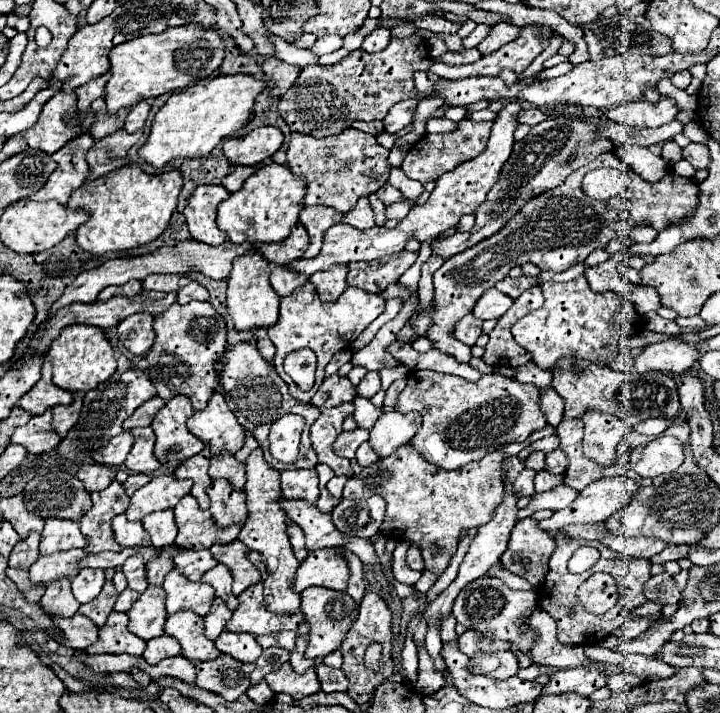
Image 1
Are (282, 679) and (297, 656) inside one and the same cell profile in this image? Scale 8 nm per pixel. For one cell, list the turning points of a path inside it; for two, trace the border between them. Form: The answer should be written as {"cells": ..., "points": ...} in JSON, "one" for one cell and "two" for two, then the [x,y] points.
{"cells":"two","points":[[289,662],[292,666],[292,669],[294,669],[294,671],[299,674],[305,673],[310,667],[315,667]]}

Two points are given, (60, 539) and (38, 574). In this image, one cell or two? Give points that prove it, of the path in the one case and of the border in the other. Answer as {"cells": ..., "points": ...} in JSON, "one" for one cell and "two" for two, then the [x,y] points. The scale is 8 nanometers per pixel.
{"cells":"two","points":[[41,554],[54,554],[61,551],[69,551],[71,549],[77,548],[85,549]]}

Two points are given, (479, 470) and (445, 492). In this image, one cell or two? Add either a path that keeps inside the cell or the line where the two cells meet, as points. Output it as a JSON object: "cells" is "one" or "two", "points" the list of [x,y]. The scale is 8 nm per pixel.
{"cells":"one","points":[[462,493]]}

